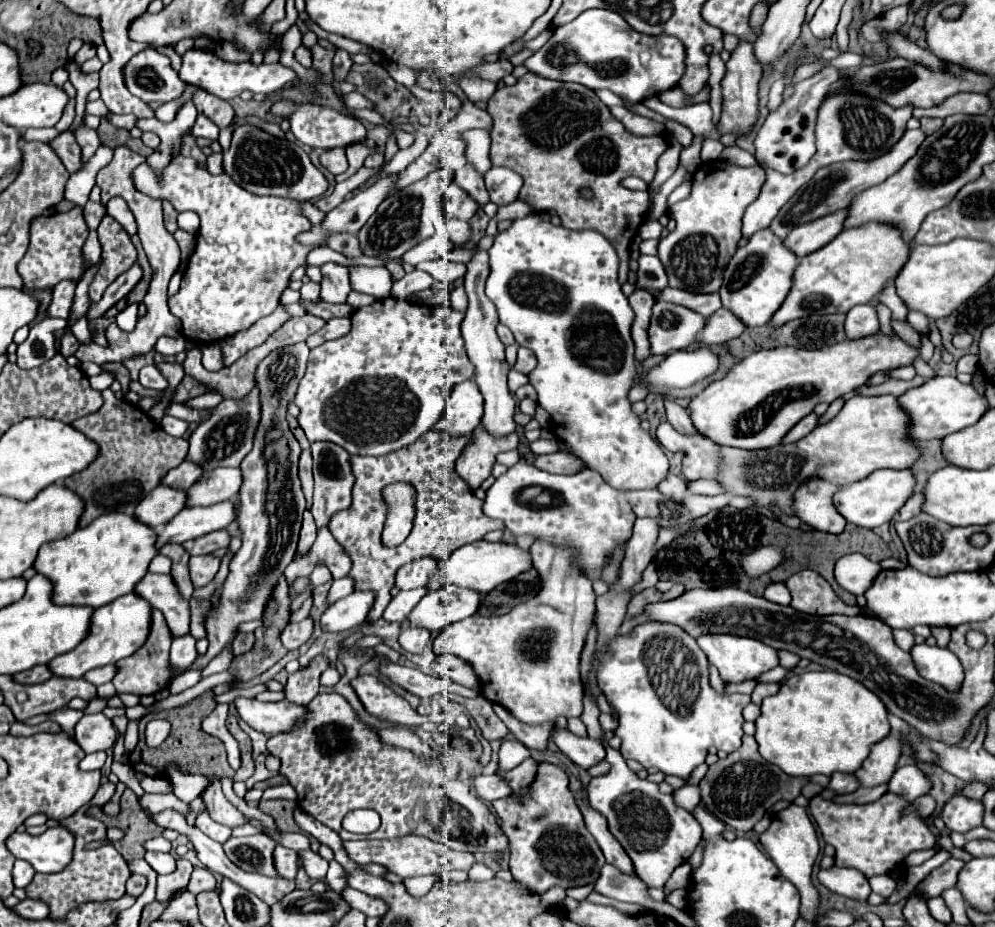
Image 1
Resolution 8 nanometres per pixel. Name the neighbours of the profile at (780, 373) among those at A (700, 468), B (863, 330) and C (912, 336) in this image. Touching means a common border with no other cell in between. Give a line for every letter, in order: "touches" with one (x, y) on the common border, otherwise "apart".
A: touches (708, 438)
B: touches (864, 337)
C: touches (906, 343)

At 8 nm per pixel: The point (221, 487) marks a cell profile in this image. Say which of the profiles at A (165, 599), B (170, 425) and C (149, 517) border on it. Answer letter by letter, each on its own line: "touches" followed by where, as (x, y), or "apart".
A: apart
B: apart
C: touches (185, 499)

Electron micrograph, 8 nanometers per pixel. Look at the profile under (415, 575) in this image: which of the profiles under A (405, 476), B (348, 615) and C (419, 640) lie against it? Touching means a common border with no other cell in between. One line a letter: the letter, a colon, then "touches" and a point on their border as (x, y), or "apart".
A: touches (413, 560)
B: apart
C: apart

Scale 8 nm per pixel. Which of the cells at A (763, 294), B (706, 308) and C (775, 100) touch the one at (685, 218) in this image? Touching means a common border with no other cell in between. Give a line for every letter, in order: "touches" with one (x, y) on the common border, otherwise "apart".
A: touches (725, 268)
B: touches (690, 291)
C: apart

